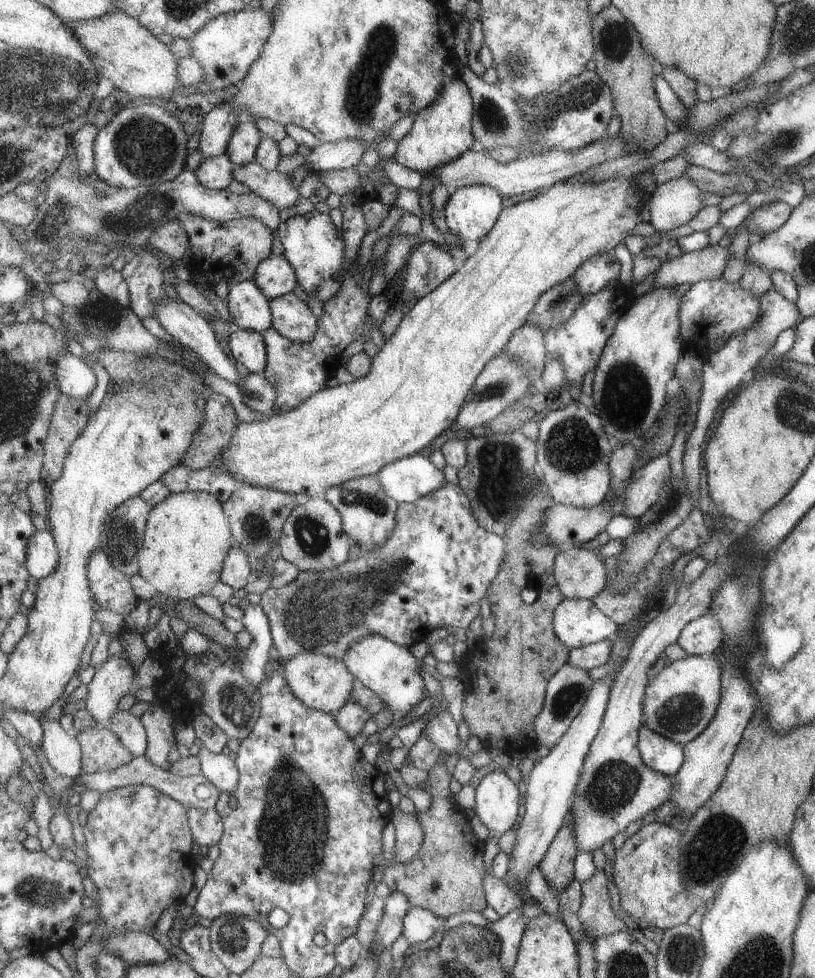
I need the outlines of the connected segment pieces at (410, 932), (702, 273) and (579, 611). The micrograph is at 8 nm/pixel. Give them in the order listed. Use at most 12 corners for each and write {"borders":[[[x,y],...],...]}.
{"borders":[[[413,907],[404,918],[409,944],[425,942],[447,926],[445,917]],[[725,243],[681,253],[654,273],[653,289],[719,279]],[[564,599],[555,632],[571,650],[614,636],[594,599]]]}

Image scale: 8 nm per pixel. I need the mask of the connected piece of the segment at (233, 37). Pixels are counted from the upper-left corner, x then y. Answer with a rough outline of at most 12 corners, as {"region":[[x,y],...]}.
{"region":[[264,8],[228,12],[187,42],[212,90],[239,85],[274,31]]}

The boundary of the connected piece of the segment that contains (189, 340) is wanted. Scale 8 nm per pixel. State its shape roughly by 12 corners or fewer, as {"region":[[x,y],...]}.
{"region":[[170,293],[156,319],[201,356],[213,373],[236,385],[245,375],[223,352],[211,324]]}

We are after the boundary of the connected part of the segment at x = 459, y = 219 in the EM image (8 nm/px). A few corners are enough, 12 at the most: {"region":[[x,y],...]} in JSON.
{"region":[[491,185],[453,190],[445,204],[448,228],[479,243],[503,208]]}

